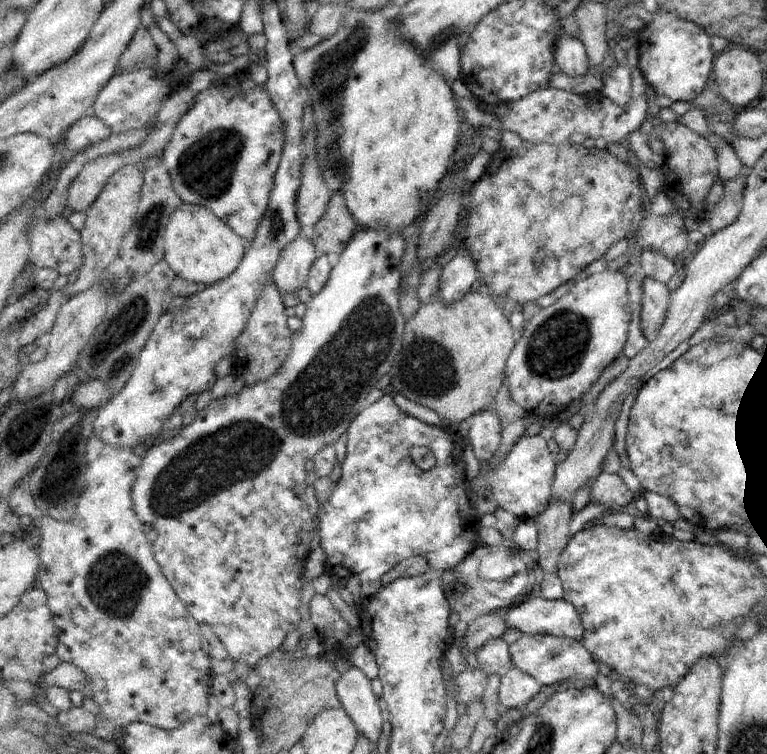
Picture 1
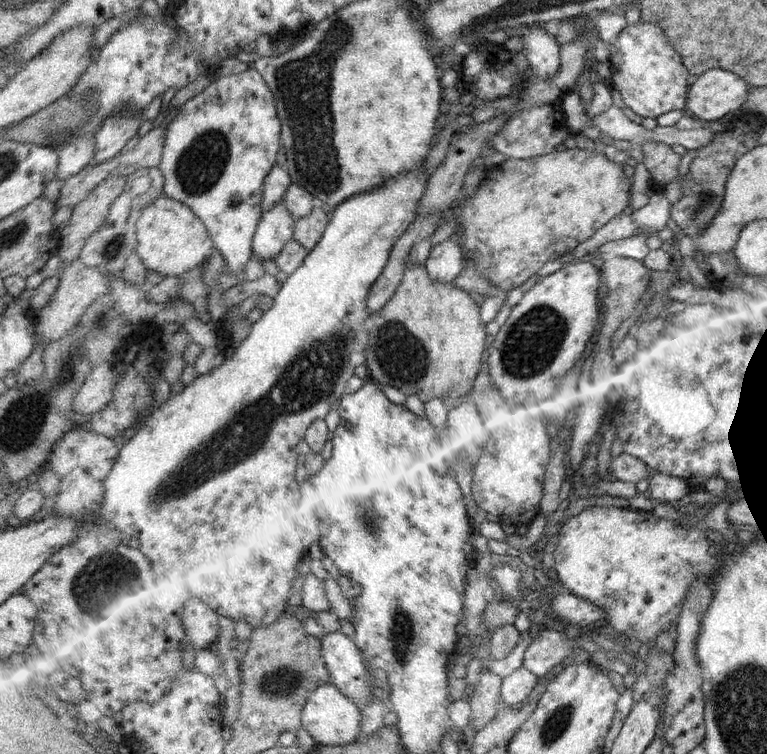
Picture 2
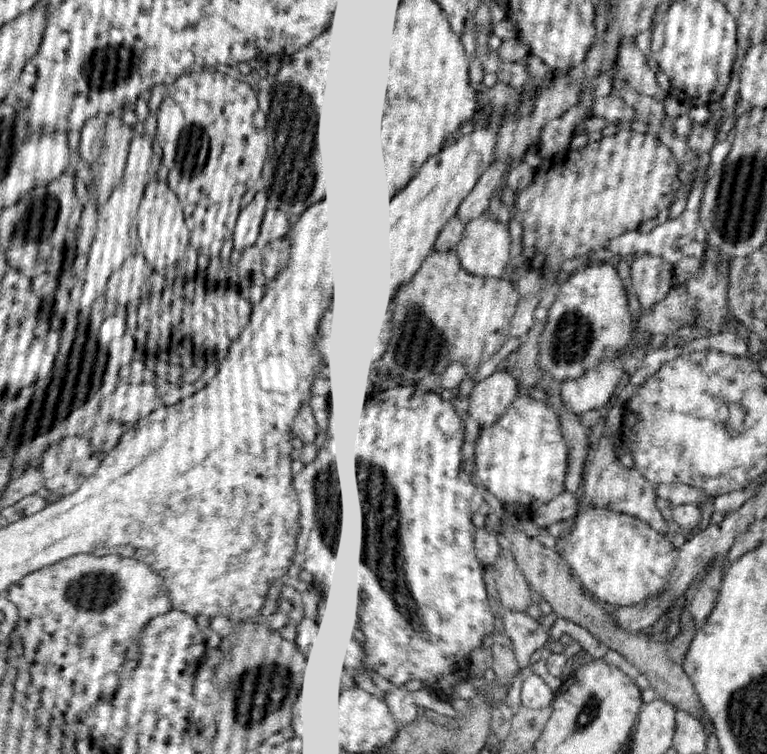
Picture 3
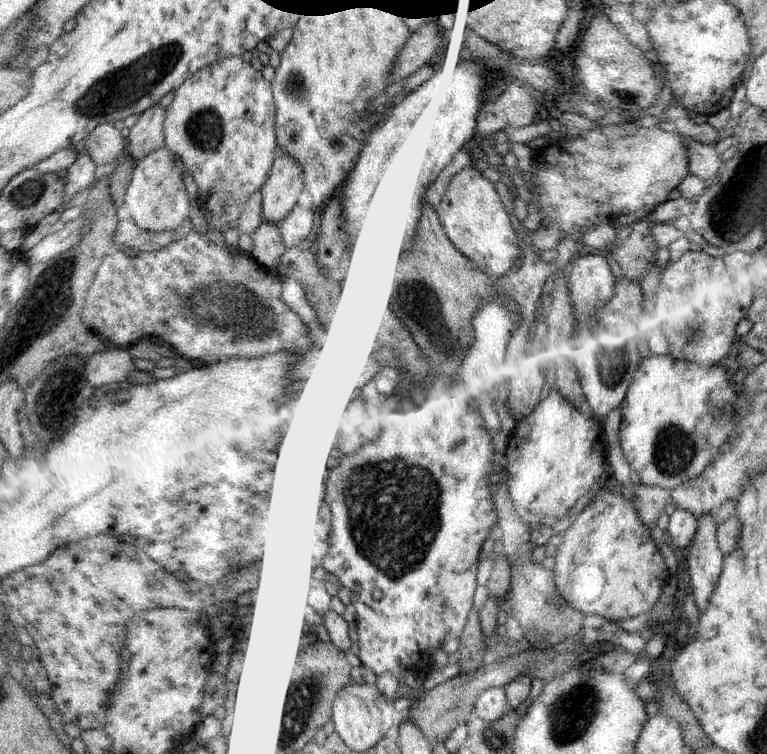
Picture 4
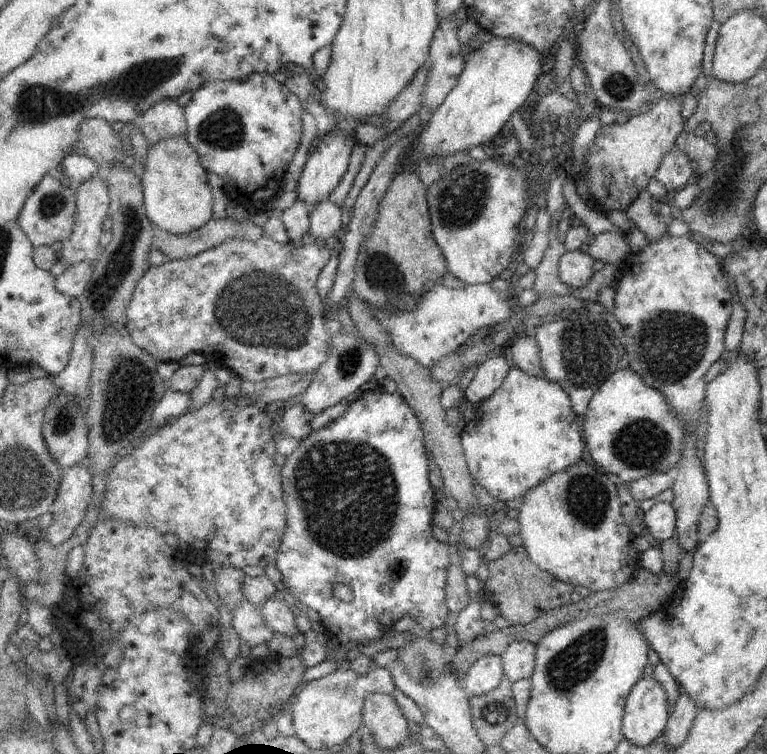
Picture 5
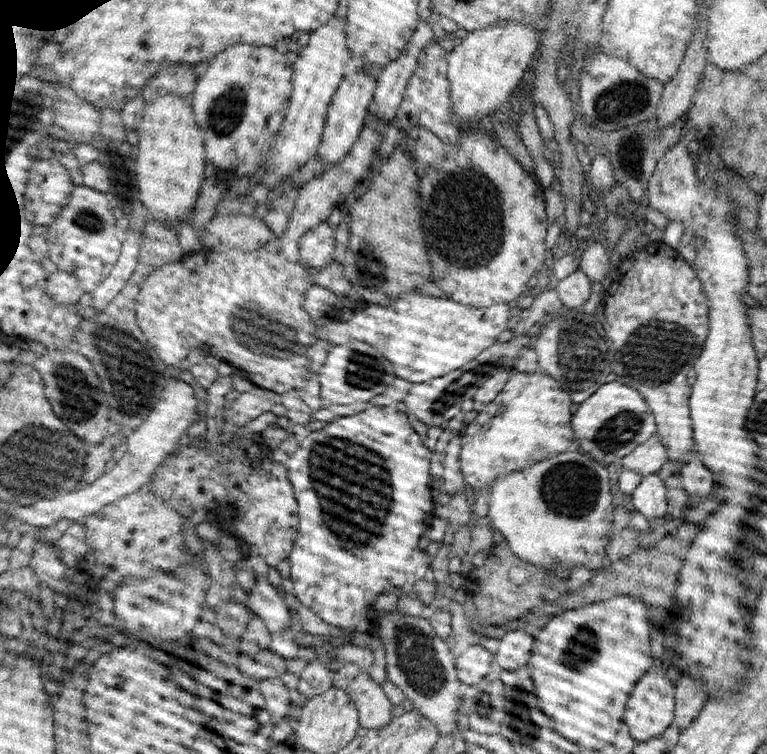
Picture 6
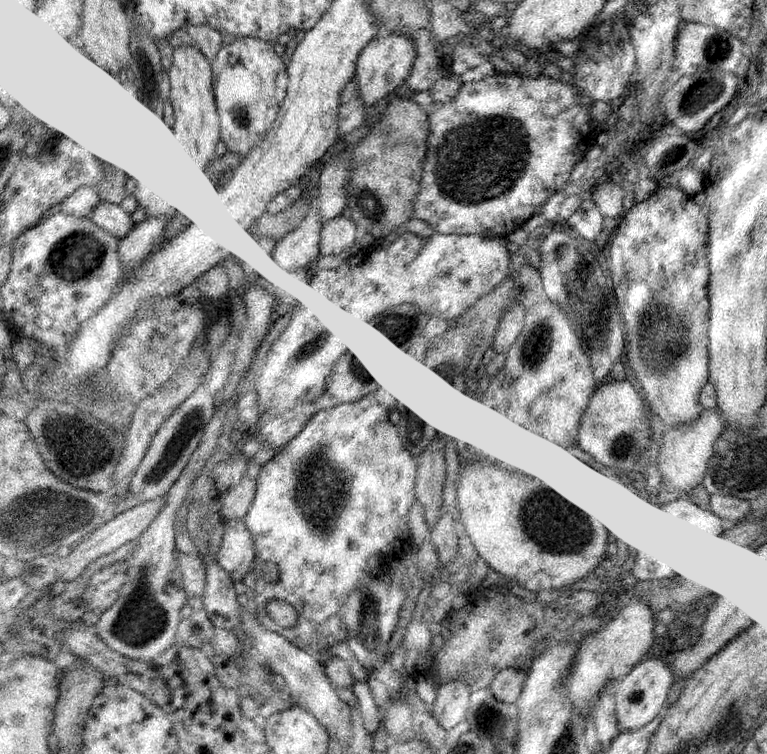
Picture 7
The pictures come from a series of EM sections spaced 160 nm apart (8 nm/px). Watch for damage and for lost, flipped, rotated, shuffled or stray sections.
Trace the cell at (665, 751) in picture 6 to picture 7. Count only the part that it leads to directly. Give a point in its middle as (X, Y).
(628, 749)

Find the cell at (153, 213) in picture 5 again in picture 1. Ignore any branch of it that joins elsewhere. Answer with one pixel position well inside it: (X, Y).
(203, 249)

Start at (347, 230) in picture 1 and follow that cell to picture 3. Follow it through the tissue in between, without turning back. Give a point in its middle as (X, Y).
(275, 258)

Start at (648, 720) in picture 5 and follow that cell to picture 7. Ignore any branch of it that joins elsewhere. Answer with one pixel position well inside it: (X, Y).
(643, 694)

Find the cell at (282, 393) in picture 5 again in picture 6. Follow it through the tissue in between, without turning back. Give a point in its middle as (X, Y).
(252, 404)

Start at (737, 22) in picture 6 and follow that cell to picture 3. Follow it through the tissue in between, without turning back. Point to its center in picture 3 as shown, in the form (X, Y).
(766, 74)

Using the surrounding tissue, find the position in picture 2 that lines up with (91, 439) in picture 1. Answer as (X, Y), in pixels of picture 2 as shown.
(81, 451)

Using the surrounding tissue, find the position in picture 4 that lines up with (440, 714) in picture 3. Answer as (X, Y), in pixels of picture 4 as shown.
(415, 714)

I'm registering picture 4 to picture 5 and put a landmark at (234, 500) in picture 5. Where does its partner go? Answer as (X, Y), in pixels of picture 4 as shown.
(211, 484)

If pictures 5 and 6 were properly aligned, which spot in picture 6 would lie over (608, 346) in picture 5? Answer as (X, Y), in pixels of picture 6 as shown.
(604, 358)

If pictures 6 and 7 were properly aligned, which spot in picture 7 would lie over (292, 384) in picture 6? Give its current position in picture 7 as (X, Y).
(284, 392)

